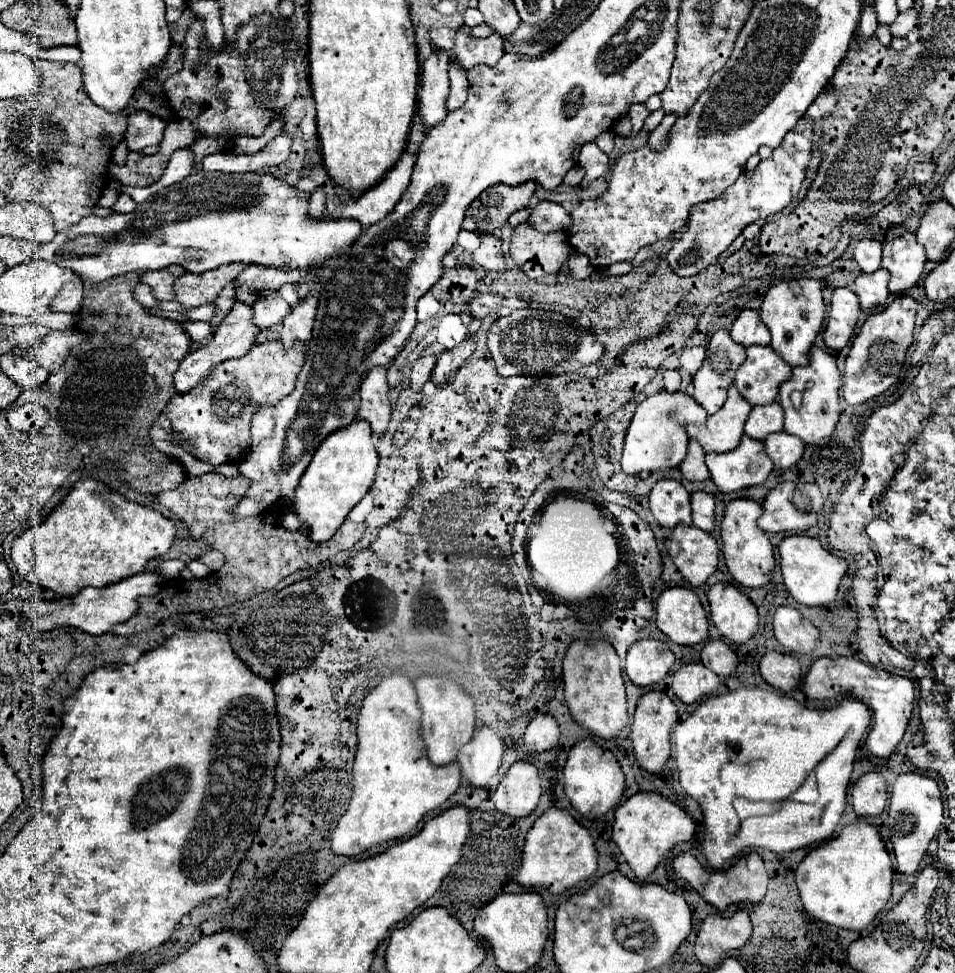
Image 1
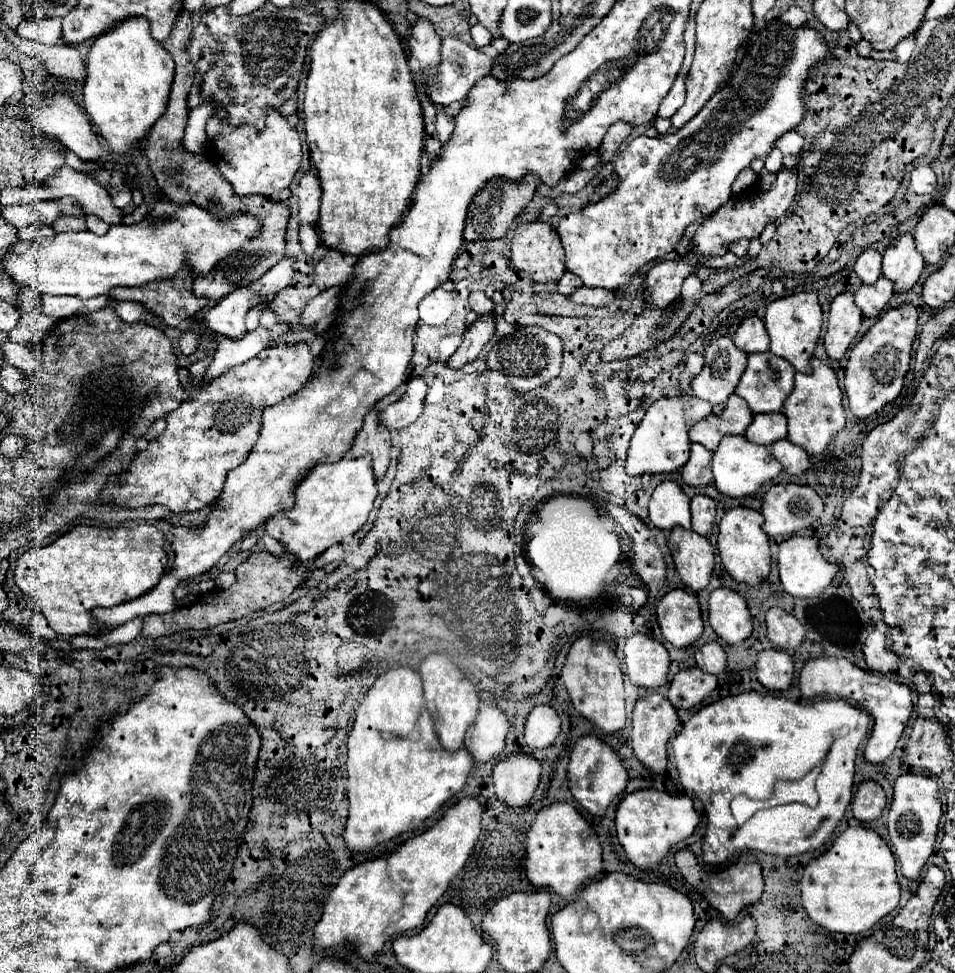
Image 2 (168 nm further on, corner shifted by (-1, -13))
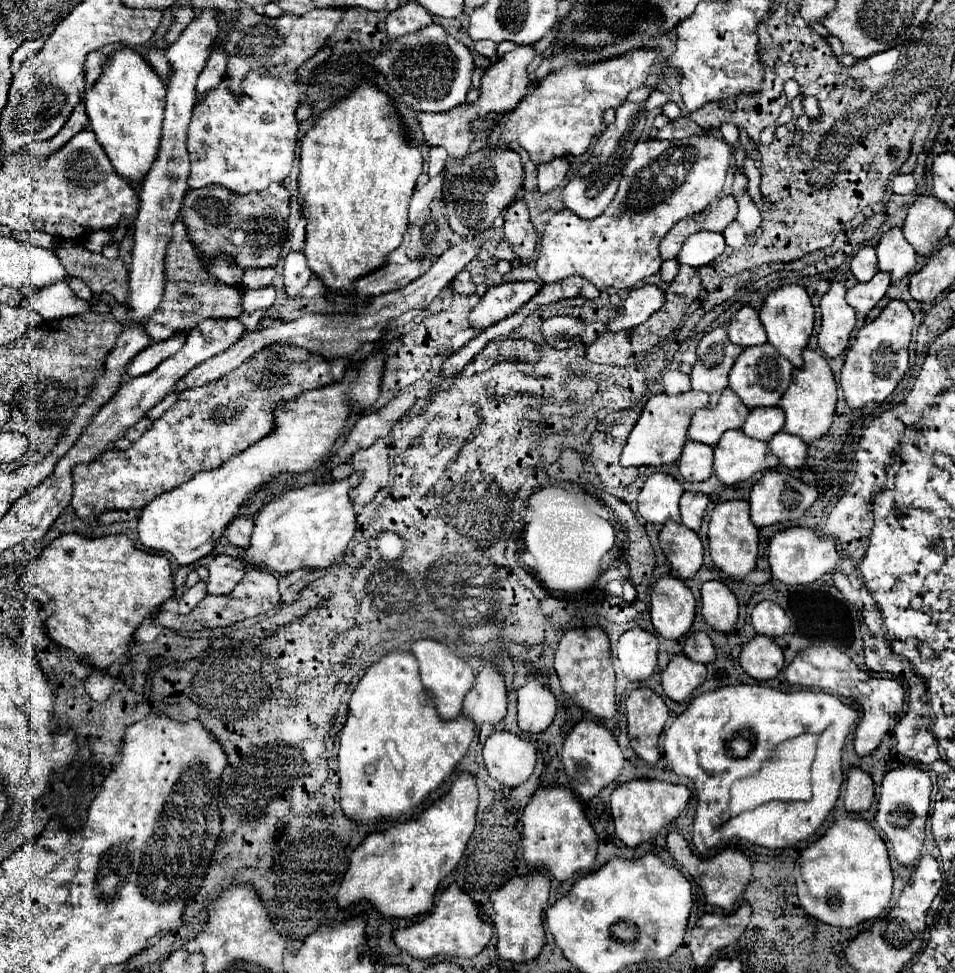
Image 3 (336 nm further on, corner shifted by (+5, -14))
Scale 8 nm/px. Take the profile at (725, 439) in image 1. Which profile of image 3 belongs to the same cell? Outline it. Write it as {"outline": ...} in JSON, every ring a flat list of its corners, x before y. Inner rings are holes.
{"outline":[[726,388,714,408,706,406,692,416,688,438,716,446,726,430,742,428,748,412,750,410,742,404,742,400,730,388]]}

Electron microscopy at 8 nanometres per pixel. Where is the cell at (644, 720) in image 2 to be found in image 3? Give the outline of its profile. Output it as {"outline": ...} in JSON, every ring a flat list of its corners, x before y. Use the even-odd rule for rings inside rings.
{"outline":[[650,688,634,690,626,700,628,738,634,752,648,764,658,762,658,738,668,720,666,702]]}

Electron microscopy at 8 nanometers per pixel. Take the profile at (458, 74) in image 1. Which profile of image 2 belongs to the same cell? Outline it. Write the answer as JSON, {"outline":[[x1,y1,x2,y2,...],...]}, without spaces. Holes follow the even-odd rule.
{"outline":[[444,105,438,107,438,115,436,115,436,131,438,131,440,141,448,139,448,135,452,135,452,131,454,131,454,117,446,113,446,107,444,107]]}

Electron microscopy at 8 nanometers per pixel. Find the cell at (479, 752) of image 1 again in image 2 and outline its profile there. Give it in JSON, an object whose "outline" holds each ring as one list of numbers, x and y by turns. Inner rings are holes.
{"outline":[[486,707,478,713,476,723,468,729,464,749,474,757,476,765,488,765,498,761,504,753,504,737,508,733,508,721,496,707]]}

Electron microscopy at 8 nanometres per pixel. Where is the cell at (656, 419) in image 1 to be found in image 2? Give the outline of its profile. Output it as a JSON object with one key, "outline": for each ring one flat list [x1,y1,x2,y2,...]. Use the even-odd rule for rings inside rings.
{"outline":[[680,395,680,397,660,397,656,399,640,425,636,427,626,459,626,473,632,477,638,475,656,475,656,473,672,473,686,465,690,457,690,441,688,431,692,425,704,421,712,413,712,405,708,401]]}

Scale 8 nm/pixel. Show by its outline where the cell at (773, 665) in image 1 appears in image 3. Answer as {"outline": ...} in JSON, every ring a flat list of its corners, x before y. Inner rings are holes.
{"outline":[[756,634,740,652,740,666,756,680,774,678,784,666,782,648,770,636]]}

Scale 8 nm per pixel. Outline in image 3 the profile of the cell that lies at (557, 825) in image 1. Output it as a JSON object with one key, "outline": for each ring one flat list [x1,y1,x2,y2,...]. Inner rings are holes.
{"outline":[[540,786,522,814,524,860,530,866,544,866,556,880,570,880,576,872,594,870,598,836,588,822,578,796,566,786]]}

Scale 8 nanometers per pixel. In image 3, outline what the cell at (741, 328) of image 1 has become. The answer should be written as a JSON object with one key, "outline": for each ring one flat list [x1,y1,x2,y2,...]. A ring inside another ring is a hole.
{"outline":[[750,306,740,308,728,326,728,338,740,346,766,344,766,332,758,318,758,312]]}

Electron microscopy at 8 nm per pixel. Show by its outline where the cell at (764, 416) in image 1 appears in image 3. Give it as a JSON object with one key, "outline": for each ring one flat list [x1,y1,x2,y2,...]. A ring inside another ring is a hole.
{"outline":[[774,406,774,408,754,408,754,410,750,410,750,416,746,418,742,432,756,438,756,440,768,442,782,428,784,428,782,408]]}

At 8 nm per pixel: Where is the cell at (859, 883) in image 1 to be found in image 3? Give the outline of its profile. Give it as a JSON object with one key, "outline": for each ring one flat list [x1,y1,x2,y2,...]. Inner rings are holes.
{"outline":[[840,816,812,842,798,858,802,888,798,898,802,908,816,920,852,928,864,920,880,916,892,896,892,868,888,850,880,834,860,816]]}

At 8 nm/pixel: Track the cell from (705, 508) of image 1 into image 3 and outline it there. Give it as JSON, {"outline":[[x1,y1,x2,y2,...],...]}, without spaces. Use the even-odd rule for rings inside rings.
{"outline":[[684,492,680,500,680,512,682,512,682,524,690,530,698,532,702,524,702,516,708,506,708,496,702,492]]}

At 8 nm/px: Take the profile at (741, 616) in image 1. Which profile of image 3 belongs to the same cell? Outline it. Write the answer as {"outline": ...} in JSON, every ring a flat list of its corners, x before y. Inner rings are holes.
{"outline":[[712,580,702,584,702,616,720,632,730,632,738,620,738,600,726,584]]}

